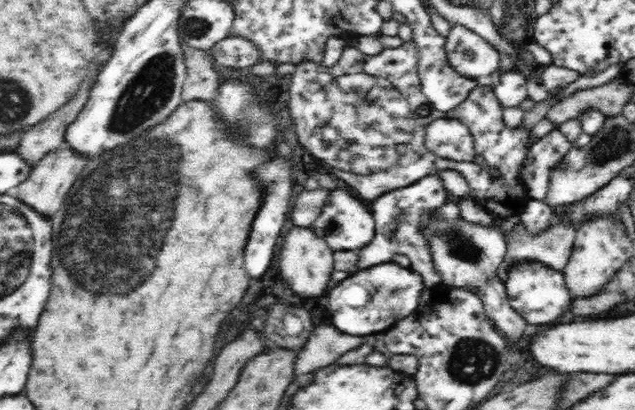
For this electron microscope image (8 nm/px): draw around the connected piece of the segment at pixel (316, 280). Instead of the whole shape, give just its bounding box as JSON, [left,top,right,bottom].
[279,226,334,298]

